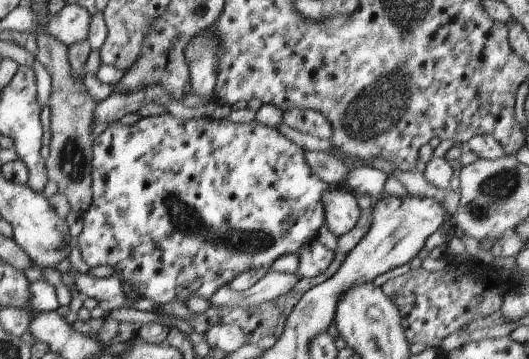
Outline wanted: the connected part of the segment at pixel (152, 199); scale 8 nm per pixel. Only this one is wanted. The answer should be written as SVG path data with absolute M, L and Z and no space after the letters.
M163 113L155 117L140 118L134 125L126 126L111 122L100 135L92 140L91 205L81 214L83 228L77 236L76 244L82 262L87 268L98 265L113 267L120 281L131 283L138 297L149 299L155 306L163 305L173 299L183 302L189 295L208 300L217 289L231 283L233 278L240 273L249 269L259 269L259 267L265 269L265 267L270 267L277 257L285 253L296 253L302 245L313 240L319 227L324 225L321 195L329 189L329 185L327 181L317 179L307 167L304 150L285 138L278 130L255 123L255 120L246 124L233 123L227 118L182 120Z

